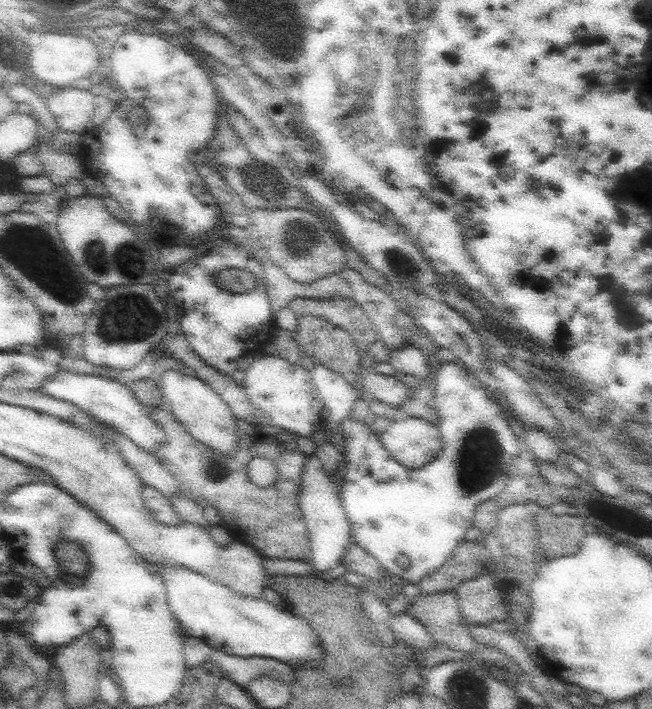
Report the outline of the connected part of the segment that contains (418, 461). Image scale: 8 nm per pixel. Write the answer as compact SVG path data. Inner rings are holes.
M421 418L393 420L393 424L379 436L379 442L385 452L405 468L431 464L443 448L439 428Z

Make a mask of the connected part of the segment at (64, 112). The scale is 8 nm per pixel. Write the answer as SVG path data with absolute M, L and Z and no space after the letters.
M61 88L45 100L61 132L77 132L83 136L87 134L85 130L89 130L87 124L91 122L89 118L93 116L93 110L97 106L95 98L97 96L93 96L89 90Z

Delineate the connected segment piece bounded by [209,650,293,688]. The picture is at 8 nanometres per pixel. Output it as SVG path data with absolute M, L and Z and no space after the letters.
M215 650L209 656L209 662L219 664L223 674L227 678L231 678L241 688L247 688L249 682L253 678L259 678L259 676L271 676L273 680L281 680L281 682L293 684L291 668L287 664L283 664L283 662L273 660L273 658L259 658L259 656L243 658L243 656L225 654L223 650Z

